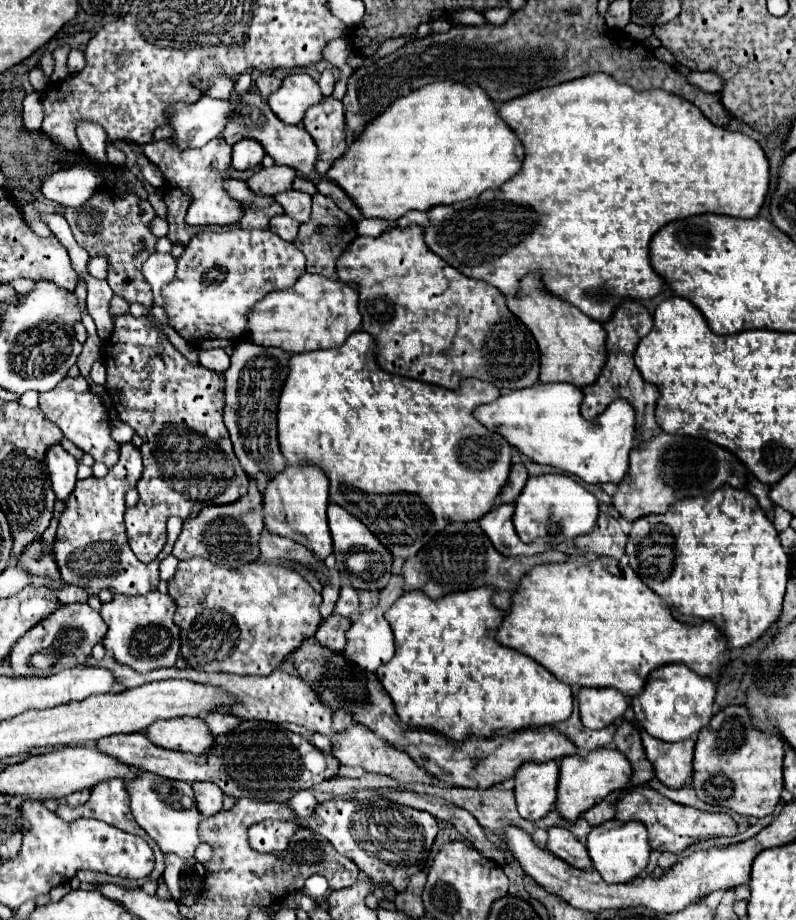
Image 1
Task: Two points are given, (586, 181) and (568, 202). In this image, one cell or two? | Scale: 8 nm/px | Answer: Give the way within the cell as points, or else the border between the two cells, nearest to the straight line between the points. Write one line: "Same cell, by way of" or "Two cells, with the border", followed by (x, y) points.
Same cell, by way of (567, 194)

